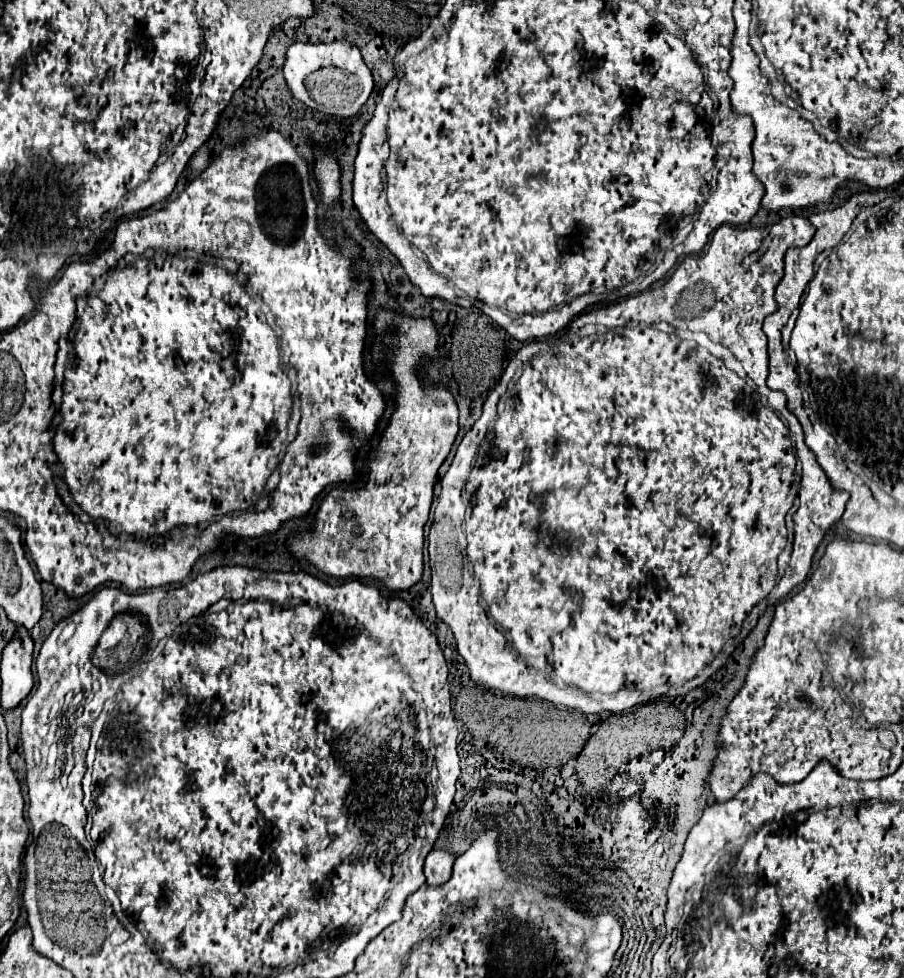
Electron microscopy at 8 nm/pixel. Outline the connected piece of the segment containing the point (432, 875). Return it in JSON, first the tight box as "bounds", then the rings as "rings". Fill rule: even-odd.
{"bounds":[423,850,455,886],"rings":[[[431,850],[425,858],[425,866],[423,866],[423,872],[425,872],[425,882],[429,886],[441,886],[449,880],[451,876],[451,868],[453,868],[453,862],[455,862],[455,856],[449,854],[447,850]]]}

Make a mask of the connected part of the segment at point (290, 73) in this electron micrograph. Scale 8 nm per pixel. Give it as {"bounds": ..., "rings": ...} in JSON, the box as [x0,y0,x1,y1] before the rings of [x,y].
{"bounds":[283,42,373,116],"rings":[[[295,42],[287,50],[283,66],[285,80],[293,96],[313,110],[333,116],[355,116],[367,102],[373,90],[373,76],[361,58],[361,52],[347,42],[333,44],[303,44]]]}

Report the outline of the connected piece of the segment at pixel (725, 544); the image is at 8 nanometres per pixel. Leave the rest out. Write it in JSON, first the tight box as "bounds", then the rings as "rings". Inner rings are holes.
{"bounds":[429,216,849,714],"rings":[[[789,216],[789,218],[783,218],[783,220],[781,220],[781,222],[779,222],[779,224],[773,224],[773,226],[763,226],[763,228],[731,228],[731,226],[721,226],[721,228],[717,228],[717,232],[715,232],[715,234],[713,234],[713,238],[711,238],[711,242],[709,242],[709,246],[707,246],[707,248],[705,248],[705,250],[703,250],[703,252],[701,252],[701,254],[699,254],[699,256],[687,256],[687,258],[685,258],[685,260],[683,260],[683,262],[681,262],[681,264],[679,264],[679,266],[677,266],[677,268],[675,268],[675,272],[673,272],[673,274],[671,274],[671,276],[669,276],[669,280],[667,280],[667,282],[665,282],[665,283],[664,283],[664,284],[659,284],[659,286],[655,286],[655,288],[647,288],[647,290],[645,290],[645,292],[639,292],[639,294],[635,294],[635,296],[629,296],[629,298],[623,298],[623,300],[619,300],[619,302],[617,302],[617,304],[613,304],[613,306],[605,306],[605,308],[601,308],[601,310],[593,310],[593,312],[589,312],[589,314],[581,314],[581,316],[577,316],[577,318],[575,318],[575,320],[573,320],[573,324],[571,324],[571,326],[569,326],[569,330],[567,330],[567,332],[565,332],[565,334],[563,334],[563,336],[559,336],[559,338],[549,338],[549,340],[543,340],[543,342],[529,342],[529,344],[526,344],[526,345],[525,345],[525,346],[523,346],[523,347],[522,347],[522,348],[521,348],[521,349],[520,349],[520,350],[519,350],[519,354],[518,354],[518,353],[517,353],[517,355],[516,355],[516,356],[515,356],[515,357],[514,357],[514,359],[512,359],[512,360],[511,360],[511,362],[510,362],[510,363],[509,363],[509,365],[508,365],[508,366],[507,366],[507,368],[506,368],[506,369],[505,369],[505,372],[504,372],[504,373],[503,373],[503,374],[502,374],[502,376],[501,376],[501,379],[500,379],[500,381],[499,381],[499,383],[498,383],[498,384],[497,384],[497,385],[496,385],[496,386],[495,386],[495,388],[497,388],[497,396],[499,396],[499,400],[500,400],[500,398],[501,398],[501,397],[502,397],[502,395],[503,395],[503,394],[504,394],[504,393],[505,393],[505,392],[506,392],[506,391],[507,391],[507,398],[505,398],[505,405],[504,405],[504,406],[503,406],[503,408],[500,408],[500,407],[499,407],[499,406],[498,406],[498,403],[499,403],[499,402],[497,402],[497,408],[493,408],[493,416],[497,416],[497,418],[495,418],[495,420],[493,420],[493,424],[489,424],[489,426],[487,426],[487,424],[481,424],[481,418],[479,418],[479,419],[478,419],[478,420],[477,420],[477,421],[476,421],[476,422],[475,422],[475,423],[474,423],[474,425],[473,425],[473,426],[472,426],[472,428],[471,428],[471,429],[470,429],[470,431],[469,431],[469,432],[468,432],[468,433],[466,433],[466,435],[465,435],[465,444],[461,444],[461,446],[459,446],[459,448],[457,448],[457,454],[455,454],[455,460],[453,460],[453,464],[451,464],[451,468],[449,468],[449,470],[447,470],[447,474],[445,474],[445,476],[443,476],[443,480],[441,480],[441,494],[439,494],[439,502],[437,502],[437,508],[435,508],[435,520],[433,520],[433,524],[431,524],[431,530],[429,530],[429,558],[431,558],[431,562],[429,562],[429,564],[431,564],[431,570],[433,570],[433,582],[431,582],[431,596],[433,596],[433,604],[435,604],[435,610],[437,610],[437,616],[439,616],[439,618],[441,618],[441,620],[443,620],[443,622],[447,622],[447,624],[449,624],[449,628],[451,628],[451,632],[453,632],[453,636],[455,636],[455,642],[457,642],[457,652],[459,652],[459,654],[461,654],[461,656],[463,656],[463,660],[465,660],[465,664],[467,664],[467,668],[469,668],[469,674],[471,674],[471,678],[473,678],[473,680],[475,680],[475,682],[477,682],[477,684],[485,684],[485,686],[487,686],[487,688],[495,688],[495,690],[501,690],[501,692],[505,692],[505,694],[511,694],[511,696],[519,696],[519,698],[527,698],[527,696],[535,696],[535,698],[541,698],[541,700],[547,700],[547,702],[553,702],[553,704],[563,704],[563,706],[569,706],[569,708],[579,708],[579,710],[581,710],[581,712],[585,712],[585,714],[599,714],[599,712],[605,712],[605,711],[607,711],[607,712],[612,712],[612,713],[619,713],[619,712],[622,712],[622,711],[624,711],[624,710],[627,710],[627,709],[630,709],[630,708],[631,708],[631,706],[637,706],[637,704],[643,704],[643,702],[649,702],[649,700],[655,700],[655,698],[661,698],[661,696],[673,696],[673,692],[677,692],[677,696],[681,696],[681,695],[686,695],[686,694],[687,694],[687,692],[691,692],[691,690],[693,690],[693,688],[697,688],[697,686],[701,686],[701,684],[703,684],[703,682],[705,682],[705,680],[707,680],[707,678],[709,678],[709,676],[711,676],[711,674],[713,674],[713,670],[709,670],[709,668],[707,668],[707,666],[709,666],[709,664],[713,664],[713,660],[715,660],[715,658],[717,658],[717,654],[719,654],[719,652],[721,652],[721,648],[723,648],[723,646],[725,646],[725,642],[727,642],[727,640],[731,640],[731,638],[735,638],[735,636],[737,636],[737,634],[739,634],[739,632],[741,632],[741,628],[743,628],[743,622],[745,622],[745,618],[747,618],[747,616],[749,616],[749,612],[751,612],[751,610],[753,610],[753,608],[755,608],[755,604],[757,604],[757,602],[761,602],[761,600],[763,600],[763,598],[765,598],[765,596],[767,596],[767,594],[769,594],[769,590],[771,590],[771,588],[773,588],[773,584],[775,584],[775,582],[777,582],[777,570],[779,570],[779,568],[777,568],[777,558],[779,558],[779,554],[781,554],[781,550],[783,550],[783,548],[785,548],[785,544],[787,544],[787,528],[785,528],[785,516],[787,516],[787,512],[789,512],[789,510],[791,510],[791,506],[793,506],[793,502],[795,502],[795,498],[797,498],[797,482],[795,482],[795,457],[796,457],[796,455],[795,455],[795,452],[797,452],[797,457],[796,457],[796,458],[797,458],[797,460],[798,460],[798,458],[799,458],[799,460],[801,460],[801,463],[800,463],[800,465],[801,465],[801,466],[803,466],[803,476],[801,476],[801,492],[799,492],[799,510],[797,510],[797,514],[795,514],[795,542],[793,542],[793,556],[791,556],[791,562],[789,562],[789,566],[787,566],[787,570],[785,570],[785,572],[783,572],[783,576],[781,576],[781,580],[779,580],[779,582],[777,582],[777,588],[775,588],[775,590],[773,590],[773,594],[771,594],[771,596],[773,596],[773,600],[779,600],[779,598],[785,598],[785,596],[787,596],[787,594],[789,594],[789,592],[791,592],[791,590],[793,590],[793,588],[795,588],[795,586],[797,586],[797,584],[801,584],[801,582],[803,582],[803,580],[805,580],[805,576],[807,576],[807,572],[809,572],[809,568],[811,568],[811,564],[813,564],[813,556],[815,556],[815,550],[817,550],[817,546],[819,546],[819,544],[821,544],[821,540],[823,540],[823,536],[825,536],[825,534],[827,534],[827,530],[829,530],[829,528],[833,528],[833,526],[835,526],[835,524],[837,524],[837,522],[839,522],[839,520],[841,520],[841,516],[843,516],[843,512],[845,512],[845,504],[847,504],[847,500],[849,500],[849,494],[847,494],[847,492],[837,492],[837,490],[833,490],[833,488],[831,488],[831,486],[829,486],[829,480],[827,480],[827,476],[825,476],[825,472],[823,472],[823,470],[821,470],[821,466],[819,466],[819,464],[817,464],[817,460],[815,460],[815,456],[813,456],[813,452],[811,452],[811,450],[809,450],[809,448],[807,448],[807,446],[805,446],[805,442],[803,442],[803,430],[801,430],[801,424],[799,424],[799,420],[797,420],[797,418],[795,418],[795,416],[793,416],[793,414],[791,414],[791,412],[789,412],[789,408],[787,408],[787,398],[786,398],[786,396],[785,396],[785,395],[784,395],[784,394],[783,394],[783,393],[782,393],[782,392],[780,392],[780,391],[774,391],[774,390],[771,390],[771,389],[770,389],[770,388],[769,388],[769,387],[768,387],[768,386],[767,386],[767,384],[765,384],[765,382],[767,382],[767,374],[769,374],[769,372],[767,372],[767,336],[765,336],[765,334],[763,334],[763,330],[761,330],[761,324],[763,324],[763,320],[765,320],[765,316],[767,316],[767,314],[771,314],[771,312],[775,312],[775,298],[773,298],[773,294],[775,294],[775,284],[777,284],[777,282],[779,282],[779,280],[781,280],[781,276],[783,276],[783,256],[785,256],[785,252],[787,252],[787,248],[793,248],[793,246],[805,246],[805,244],[809,244],[809,242],[811,242],[811,238],[813,238],[813,234],[815,234],[815,228],[813,228],[813,224],[811,224],[811,222],[809,222],[809,220],[807,220],[807,218],[803,218],[803,216]],[[526,362],[527,362],[527,364],[525,364],[525,366],[523,366],[523,372],[521,372],[521,376],[519,376],[519,378],[517,378],[517,380],[513,380],[513,382],[511,382],[511,380],[512,380],[512,379],[513,379],[513,377],[514,377],[514,374],[515,374],[515,371],[516,371],[516,368],[518,368],[518,367],[519,367],[519,366],[521,366],[521,365],[522,365],[522,364],[524,364],[524,363],[526,363]],[[461,488],[463,488],[463,489],[462,489],[462,492],[465,492],[465,494],[467,494],[467,496],[469,496],[469,504],[468,504],[468,507],[467,507],[467,509],[466,509],[466,512],[465,512],[465,502],[463,502],[463,496],[461,496]],[[465,536],[467,536],[467,556],[469,556],[469,560],[471,560],[471,564],[473,564],[473,572],[475,572],[475,576],[473,576],[473,572],[465,572]],[[573,542],[582,542],[582,543],[581,543],[581,544],[579,544],[579,546],[578,546],[578,547],[576,547],[576,546],[575,546],[575,547],[574,547],[574,546],[573,546]],[[688,680],[689,680],[689,684],[681,684],[681,688],[673,688],[673,684],[669,684],[669,682],[676,682],[676,683],[674,683],[674,684],[676,684],[676,685],[678,685],[678,684],[679,684],[679,683],[677,683],[677,682],[680,682],[680,683],[681,683],[681,682],[686,682],[686,681],[688,681]]]}

